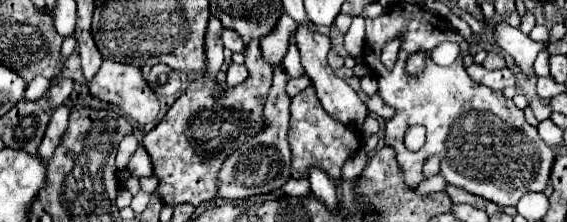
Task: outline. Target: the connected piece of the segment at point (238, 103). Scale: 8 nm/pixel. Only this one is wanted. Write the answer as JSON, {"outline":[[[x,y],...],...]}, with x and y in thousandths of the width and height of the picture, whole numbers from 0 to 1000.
{"outline":[[[372,72],[362,162],[362,329],[330,387],[330,405],[295,495],[291,532],[252,622],[252,658],[270,721],[273,793],[280,802],[277,865],[287,883],[291,919],[302,928],[326,910],[351,928],[354,910],[376,901],[383,883],[383,784],[393,748],[393,721],[407,694],[411,649],[439,631],[467,568],[464,468],[474,423],[481,306],[471,270],[464,270],[457,180],[446,180],[436,207],[439,351],[425,378],[397,396],[393,414],[383,414],[381,347],[393,297],[390,144],[393,108]]]}

